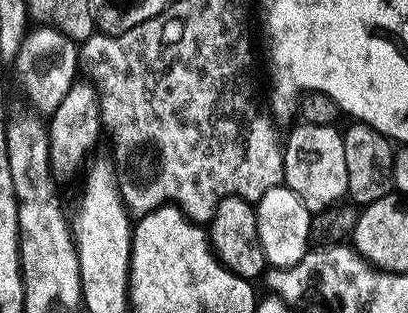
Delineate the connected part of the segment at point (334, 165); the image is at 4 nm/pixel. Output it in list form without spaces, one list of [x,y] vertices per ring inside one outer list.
[[[301,122],[284,139],[285,180],[284,185],[291,188],[303,200],[311,212],[325,210],[338,205],[348,195],[347,159],[343,153],[343,133],[336,125],[307,124]]]

